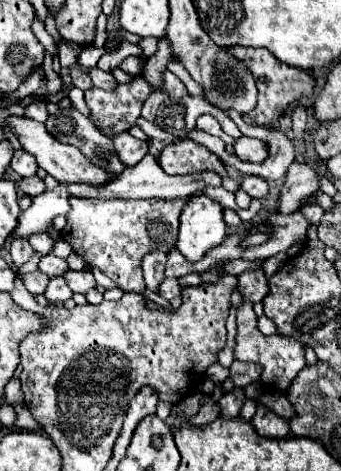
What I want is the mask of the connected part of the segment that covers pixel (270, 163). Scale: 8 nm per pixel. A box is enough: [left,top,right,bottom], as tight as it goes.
[224,109,295,179]

